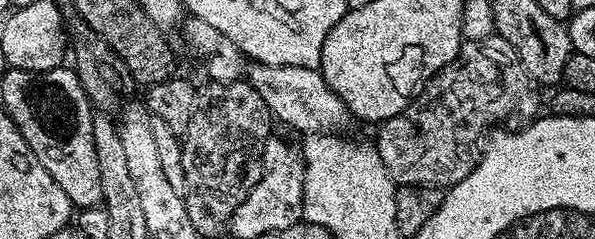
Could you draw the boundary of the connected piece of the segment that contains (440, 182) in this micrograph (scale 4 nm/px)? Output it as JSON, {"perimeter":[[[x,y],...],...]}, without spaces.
{"perimeter":[[[493,35],[477,41],[464,41],[453,61],[432,76],[403,111],[379,122],[377,129],[380,130],[376,133],[374,146],[390,179],[397,186],[435,185],[437,189],[447,191],[466,179],[470,171],[474,171],[478,160],[476,144],[480,141],[480,135],[500,113],[509,113],[512,117],[528,117],[524,119],[537,116],[540,97],[536,92],[538,89],[532,77],[526,67],[522,67],[514,47],[510,47],[506,39]]]}

